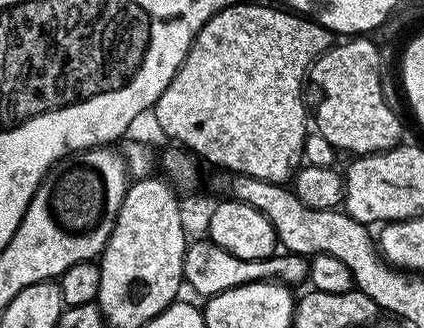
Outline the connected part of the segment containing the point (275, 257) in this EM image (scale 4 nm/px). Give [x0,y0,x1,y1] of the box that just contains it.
[182,242,308,297]

